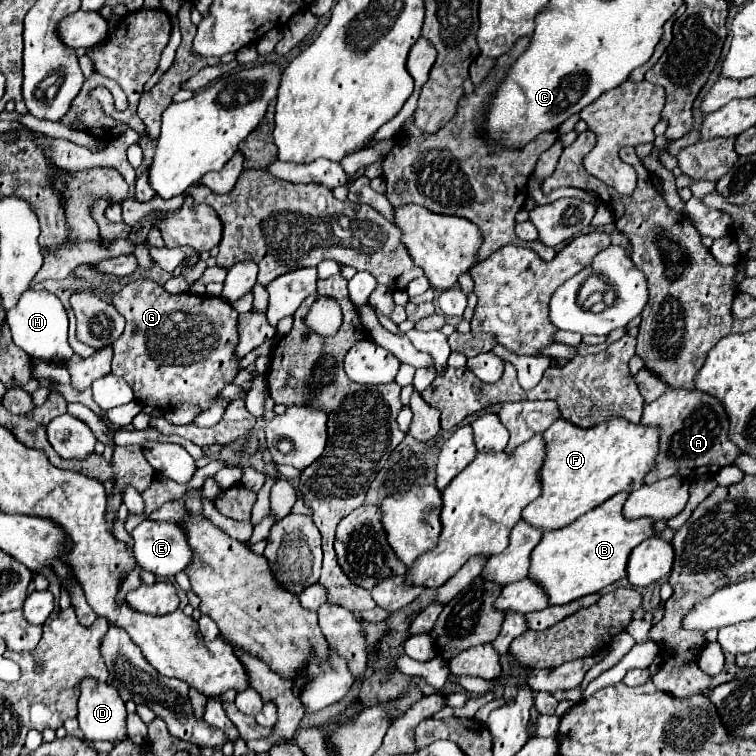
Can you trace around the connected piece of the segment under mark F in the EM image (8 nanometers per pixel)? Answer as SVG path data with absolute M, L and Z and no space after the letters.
M559 418L543 432L543 442L545 460L539 468L541 494L525 506L521 518L535 528L559 530L611 496L633 492L643 484L645 470L653 466L653 454L657 452L657 430L641 430L641 424L633 426L621 418L581 430Z

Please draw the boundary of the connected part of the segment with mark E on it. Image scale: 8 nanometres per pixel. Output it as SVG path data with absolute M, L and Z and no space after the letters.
M145 520L133 528L131 538L135 542L133 552L137 558L137 564L143 570L149 570L159 578L173 578L177 572L185 570L185 566L191 562L191 550L189 550L185 532L175 522L171 522L171 524L169 522L157 522L155 526L147 526L147 520Z

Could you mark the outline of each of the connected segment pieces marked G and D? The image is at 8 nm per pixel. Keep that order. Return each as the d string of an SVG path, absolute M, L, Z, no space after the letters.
M149 278L129 282L113 296L113 306L127 320L125 332L113 342L113 374L127 380L135 392L135 400L153 408L177 408L183 402L199 404L207 410L217 398L217 392L227 386L239 372L239 360L233 358L237 346L237 310L217 296L169 294L163 286Z
M91 678L81 682L79 726L91 742L123 742L127 738L127 710L119 692L111 684L99 684Z

